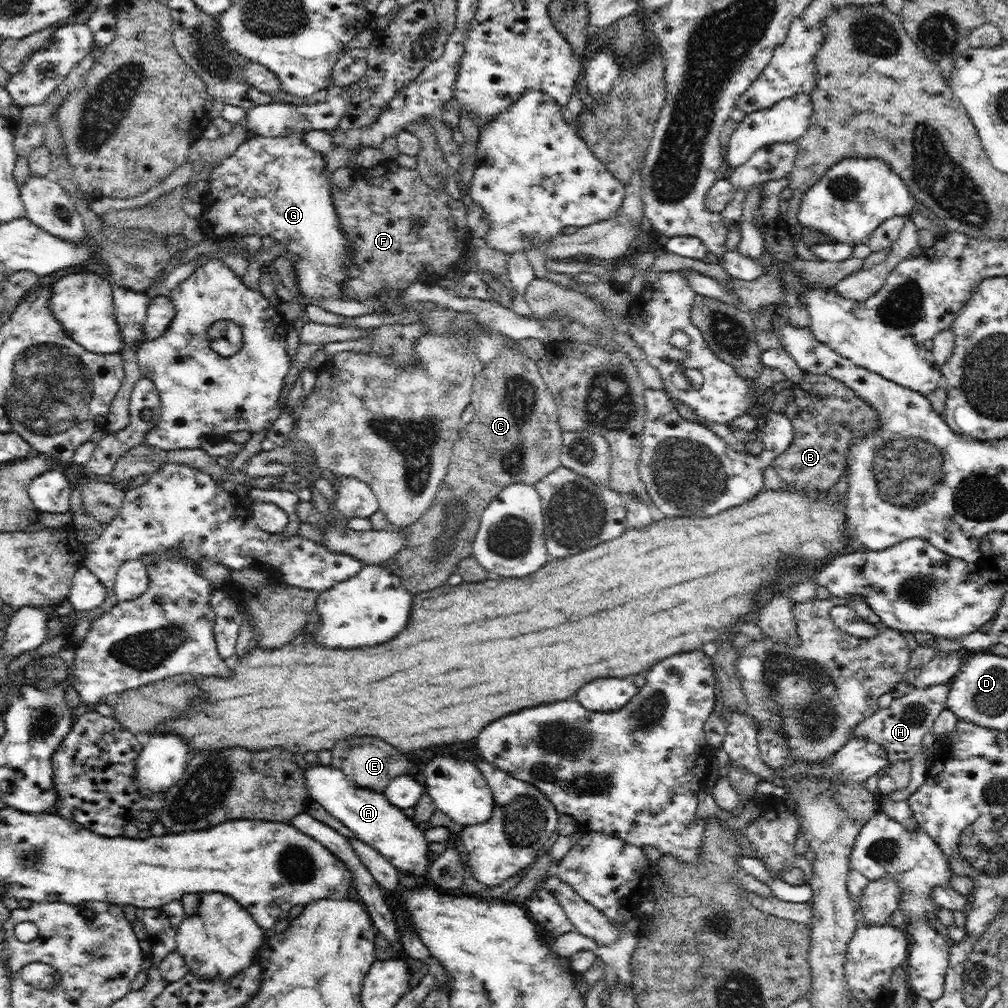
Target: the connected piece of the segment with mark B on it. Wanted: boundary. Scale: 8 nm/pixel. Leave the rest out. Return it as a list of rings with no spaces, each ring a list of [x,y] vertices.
[[[806,373],[802,381],[790,383],[787,386],[792,396],[786,408],[781,412],[792,421],[794,441],[782,454],[776,456],[772,466],[780,475],[780,478],[787,482],[788,487],[802,490],[810,498],[818,500],[820,492],[835,492],[834,486],[838,484],[838,478],[842,476],[847,466],[847,454],[849,453],[850,446],[856,444],[854,440],[862,438],[866,434],[874,434],[878,428],[882,428],[877,423],[877,416],[879,414],[851,388],[848,388],[843,382],[829,375]]]

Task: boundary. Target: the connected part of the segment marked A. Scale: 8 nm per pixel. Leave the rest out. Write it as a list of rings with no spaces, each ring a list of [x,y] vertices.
[[[312,766],[306,770],[304,779],[309,791],[310,801],[324,807],[330,815],[341,821],[345,827],[356,833],[358,839],[382,854],[402,873],[428,876],[431,866],[429,843],[424,831],[412,820],[410,812],[391,804],[381,792],[367,790],[345,776],[342,770]]]

